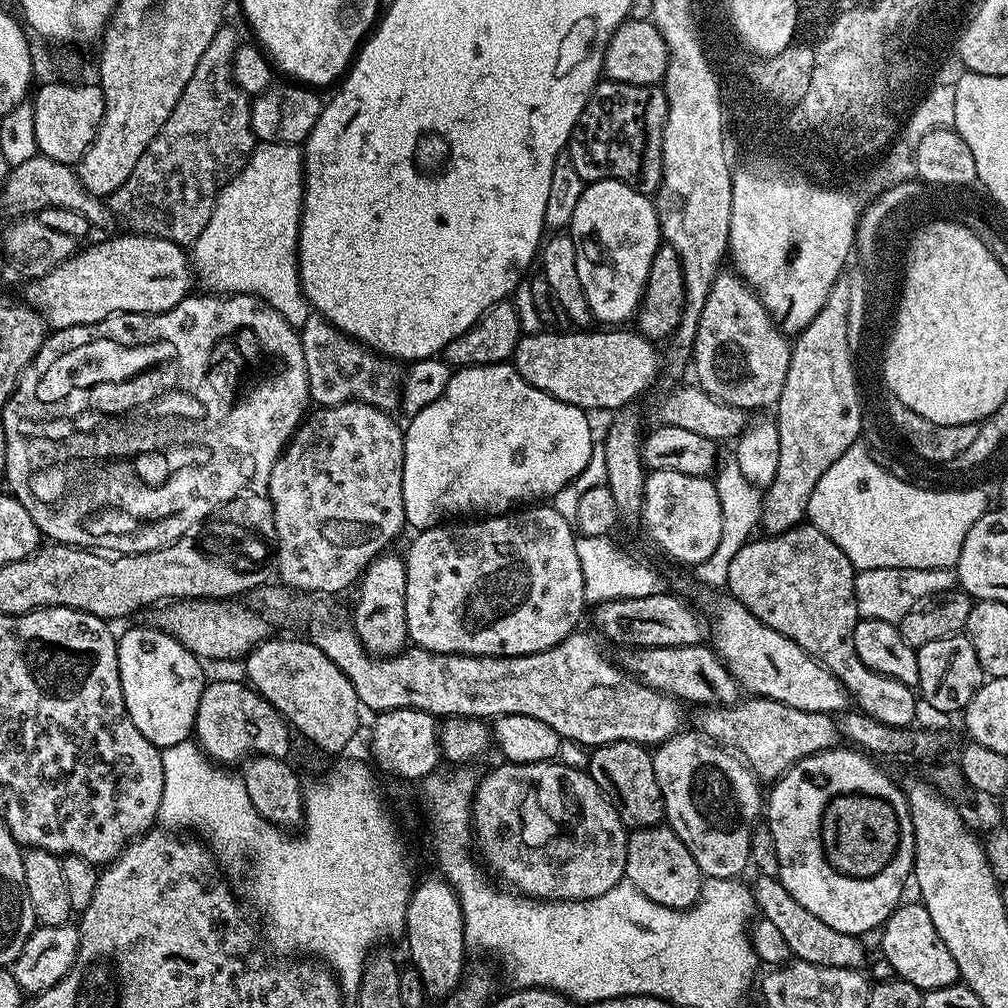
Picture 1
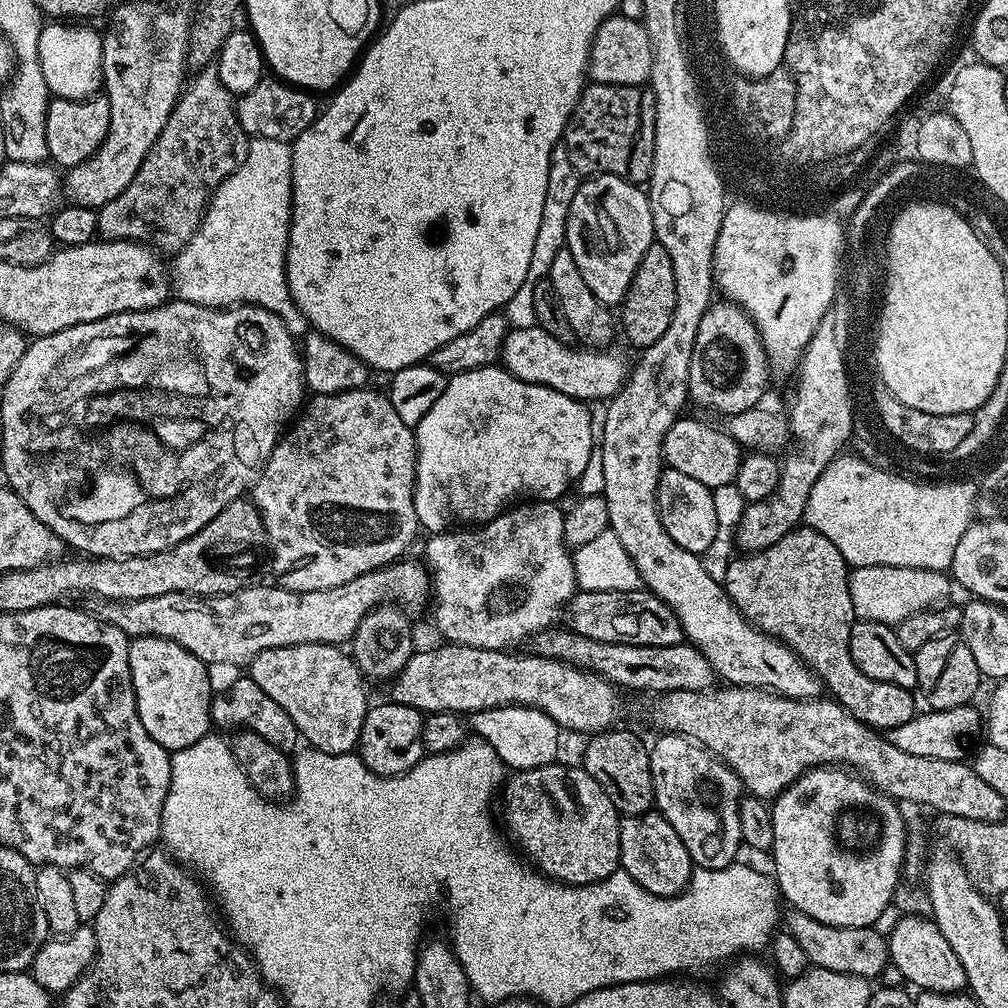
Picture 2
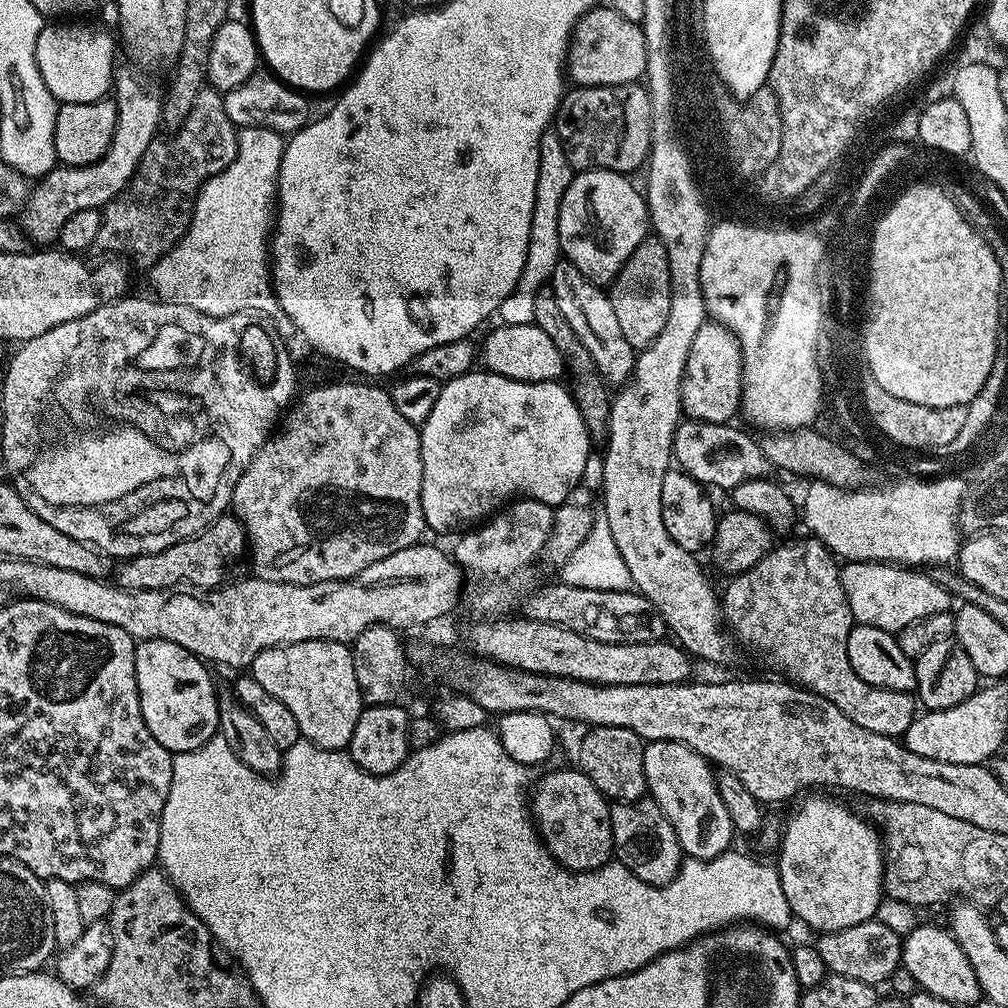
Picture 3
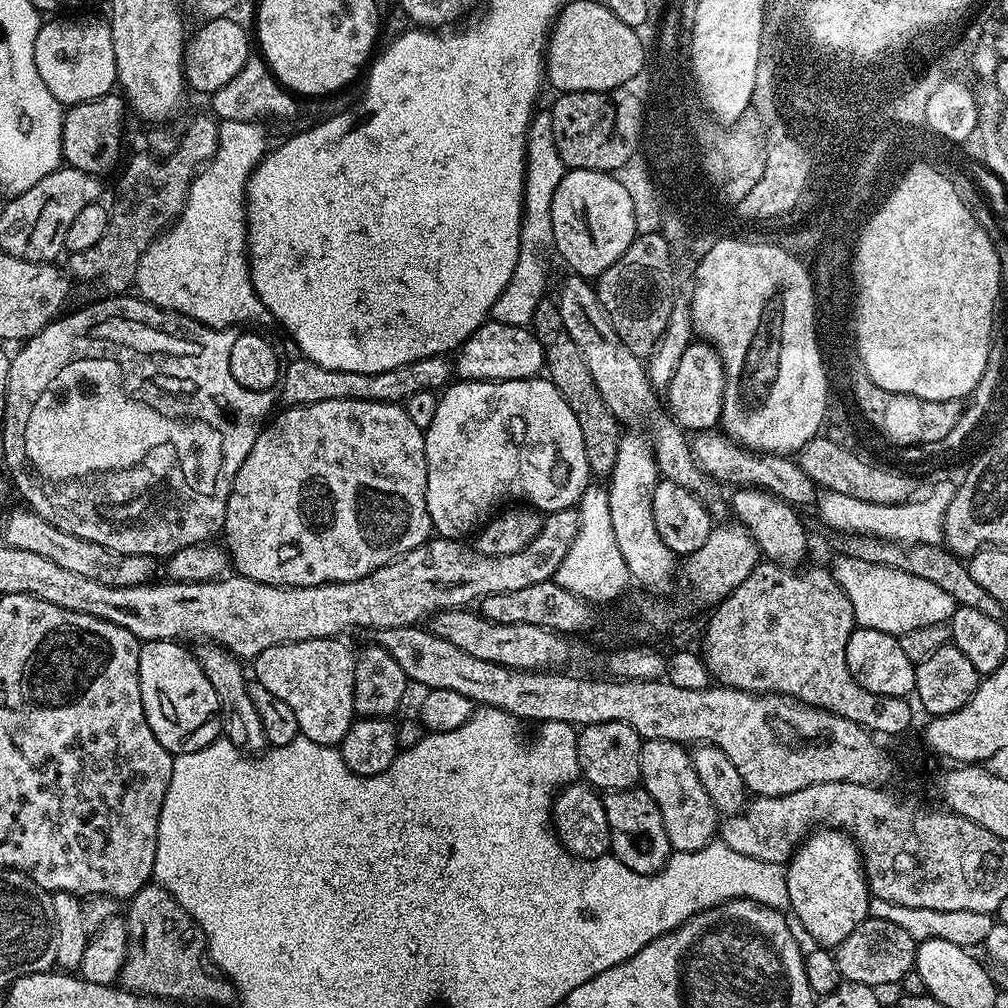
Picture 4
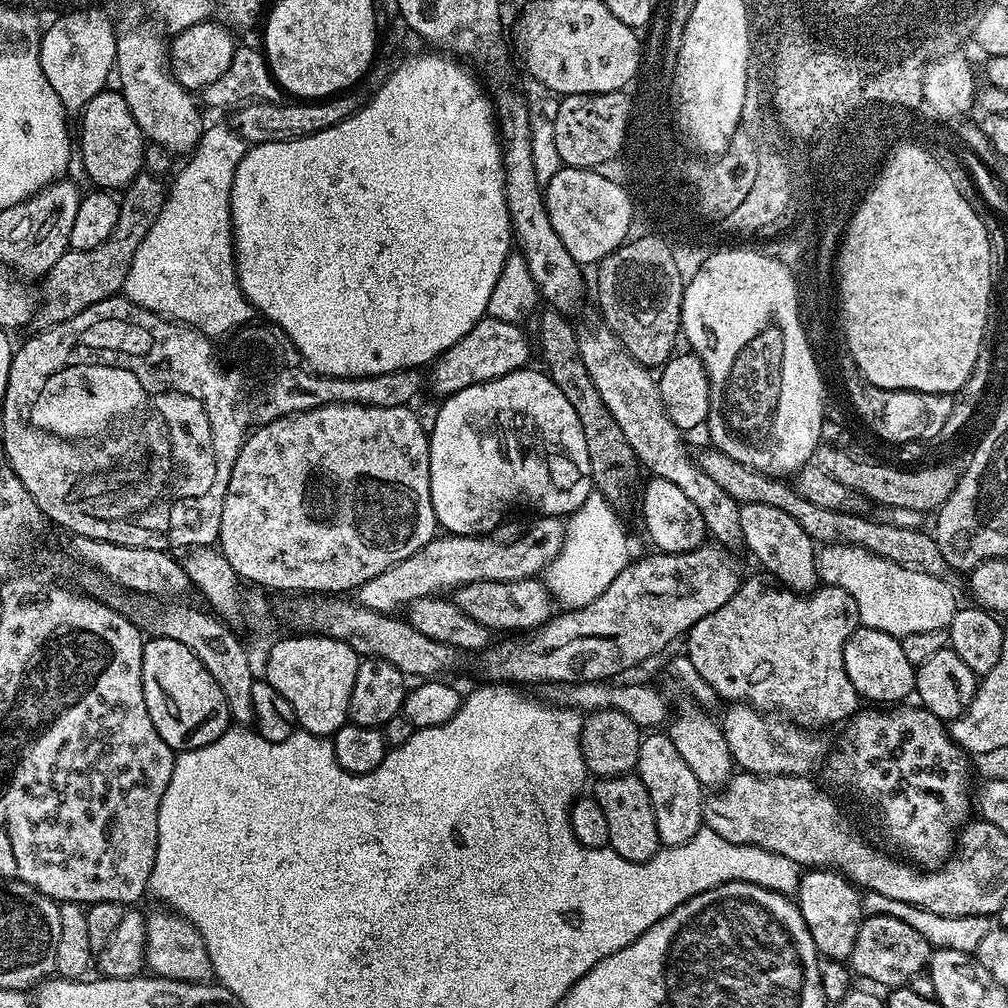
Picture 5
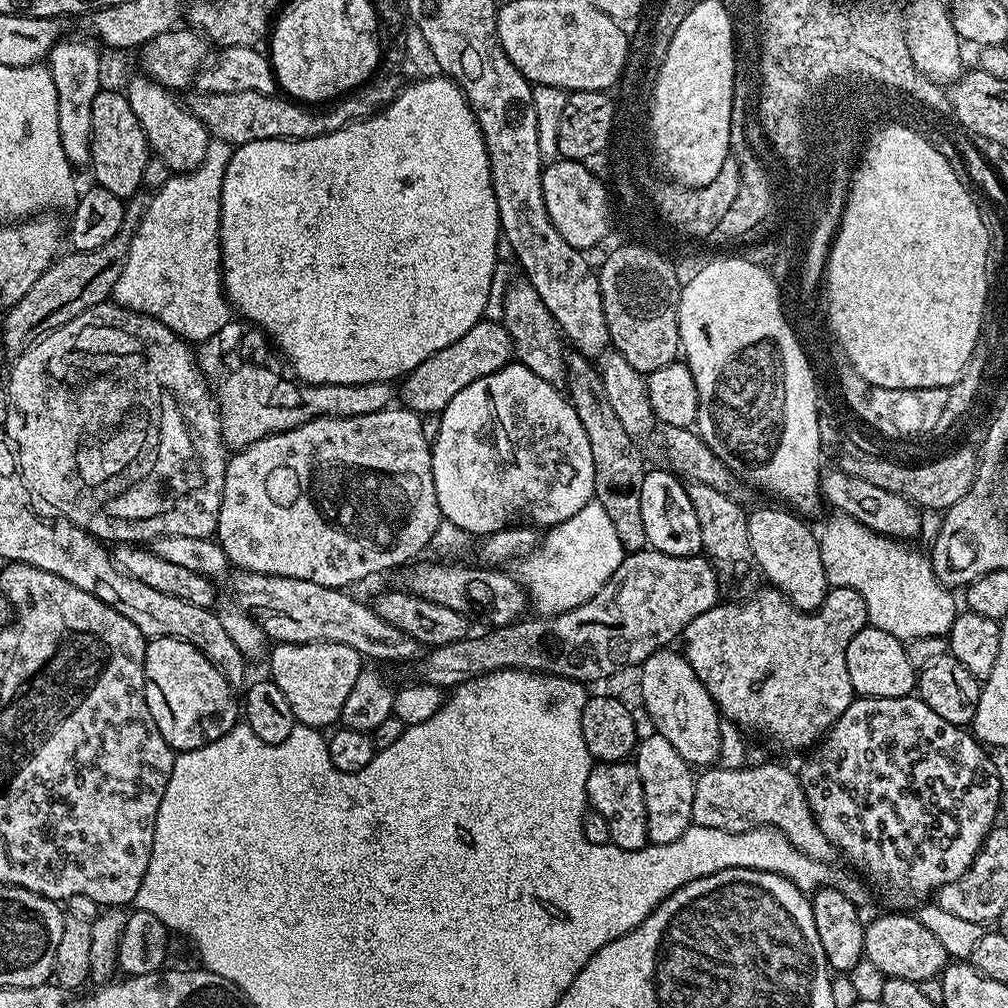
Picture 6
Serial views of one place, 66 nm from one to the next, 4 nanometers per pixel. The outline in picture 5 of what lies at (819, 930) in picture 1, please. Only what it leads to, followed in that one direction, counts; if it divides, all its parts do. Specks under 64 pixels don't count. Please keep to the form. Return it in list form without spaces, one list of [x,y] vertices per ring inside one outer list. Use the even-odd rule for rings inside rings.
[[[865,916],[860,922],[858,938],[854,942],[854,950],[850,957],[850,967],[857,977],[865,976],[876,984],[881,984],[884,990],[903,988],[916,975],[923,973],[928,967],[928,961],[932,959],[934,949],[928,944],[926,938],[922,938],[917,930],[902,922],[899,918],[888,916]]]

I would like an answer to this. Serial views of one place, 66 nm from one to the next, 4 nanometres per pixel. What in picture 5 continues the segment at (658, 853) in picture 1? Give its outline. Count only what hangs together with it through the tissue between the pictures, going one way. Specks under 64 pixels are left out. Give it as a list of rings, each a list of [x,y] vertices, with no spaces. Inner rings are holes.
[[[629,774],[627,776],[606,776],[595,781],[596,792],[594,798],[598,806],[602,806],[602,814],[606,814],[606,826],[610,830],[608,847],[612,848],[622,858],[630,862],[646,862],[654,858],[654,854],[660,851],[662,845],[658,838],[658,822],[654,822],[654,806],[650,806],[650,794],[646,794],[646,786],[642,786],[639,776]]]

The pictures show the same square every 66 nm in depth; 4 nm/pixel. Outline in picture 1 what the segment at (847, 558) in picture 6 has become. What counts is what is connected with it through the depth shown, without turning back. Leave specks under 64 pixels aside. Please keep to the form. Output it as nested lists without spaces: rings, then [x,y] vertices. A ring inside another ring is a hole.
[[[883,568],[882,570],[859,570],[856,573],[856,581],[854,582],[854,598],[856,599],[856,615],[861,620],[881,620],[882,622],[890,622],[899,625],[902,618],[906,618],[910,606],[914,606],[918,602],[922,602],[922,598],[930,598],[936,596],[939,592],[951,592],[957,587],[958,581],[956,573],[951,568],[931,568],[930,570],[914,570],[913,568]]]

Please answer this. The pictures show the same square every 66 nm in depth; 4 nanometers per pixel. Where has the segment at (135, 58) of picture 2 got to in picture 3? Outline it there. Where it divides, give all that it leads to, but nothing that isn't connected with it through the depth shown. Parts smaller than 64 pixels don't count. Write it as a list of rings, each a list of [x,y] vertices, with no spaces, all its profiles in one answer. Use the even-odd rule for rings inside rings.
[[[124,72],[115,77],[114,99],[116,125],[108,153],[98,162],[81,168],[57,166],[45,176],[39,177],[37,184],[40,185],[37,188],[35,185],[29,191],[28,203],[24,205],[18,223],[25,237],[31,243],[32,240],[36,243],[33,245],[55,245],[59,241],[62,225],[66,223],[66,218],[70,218],[70,214],[78,214],[78,210],[91,208],[103,209],[130,182],[134,170],[138,170],[138,162],[142,162],[142,154],[146,154],[152,141],[157,139],[162,128],[161,93],[158,94],[150,85],[143,84],[138,77]]]

